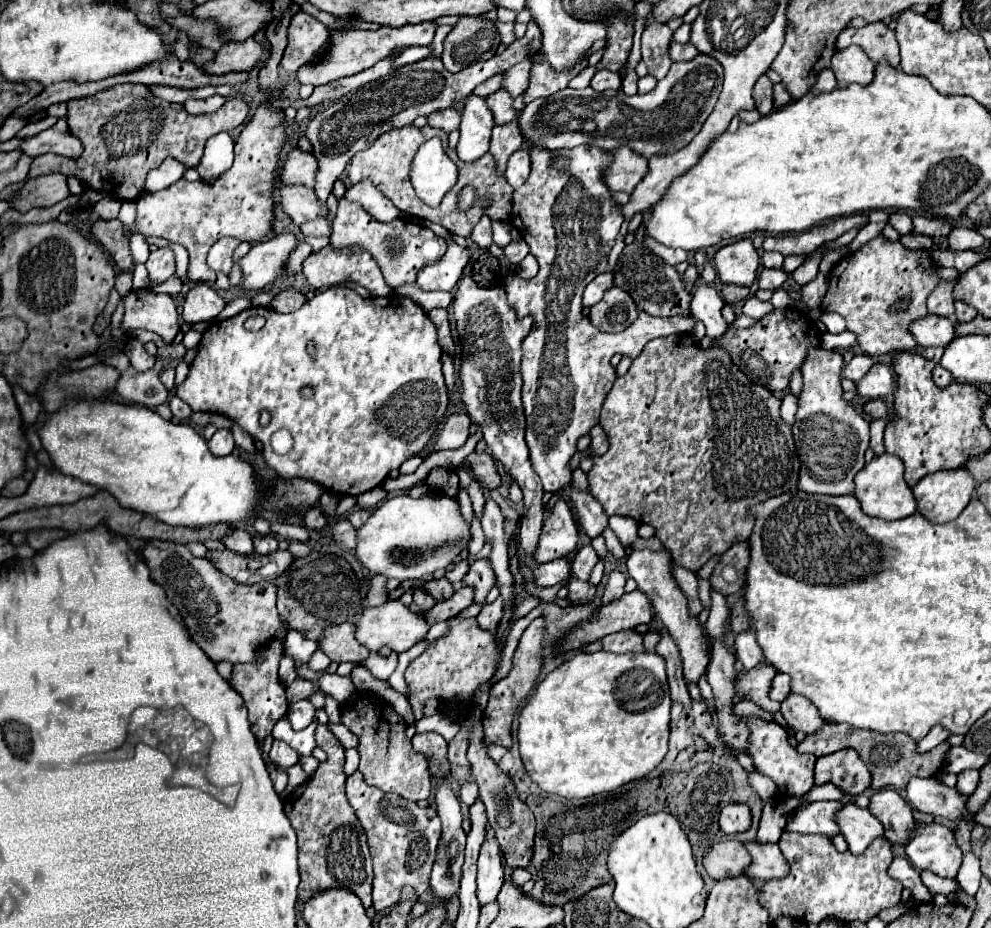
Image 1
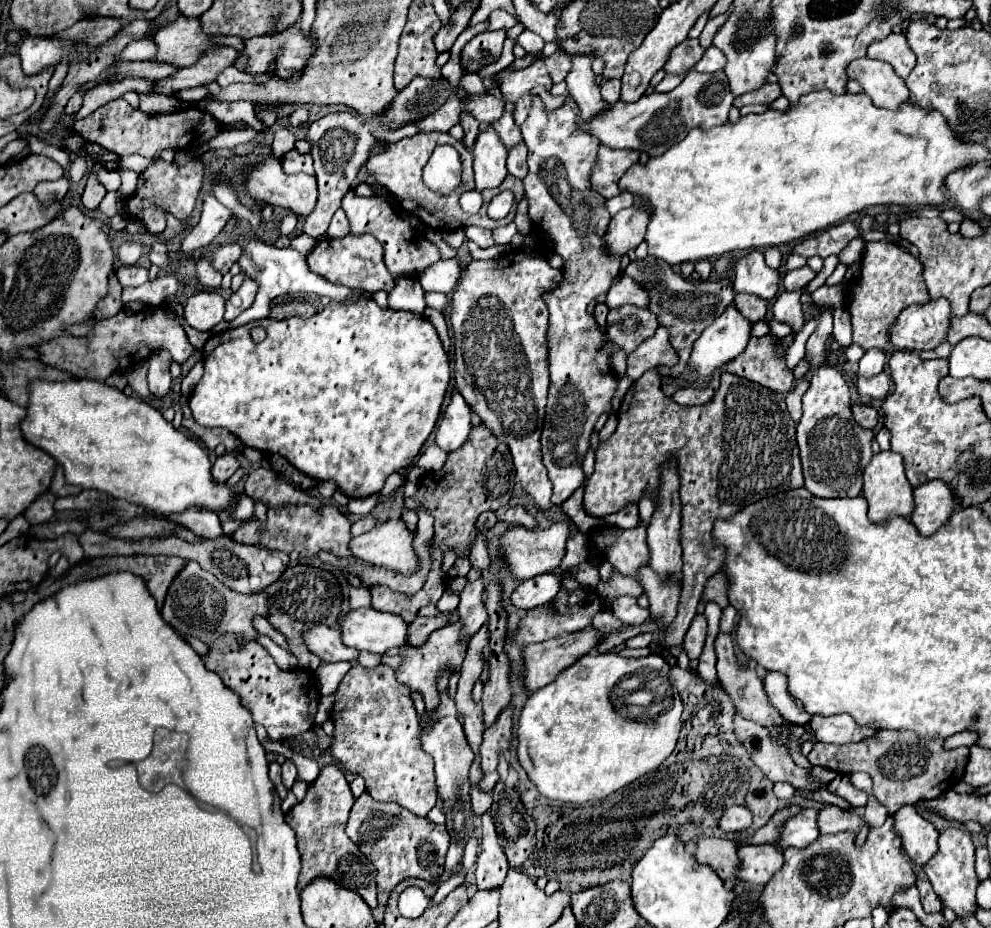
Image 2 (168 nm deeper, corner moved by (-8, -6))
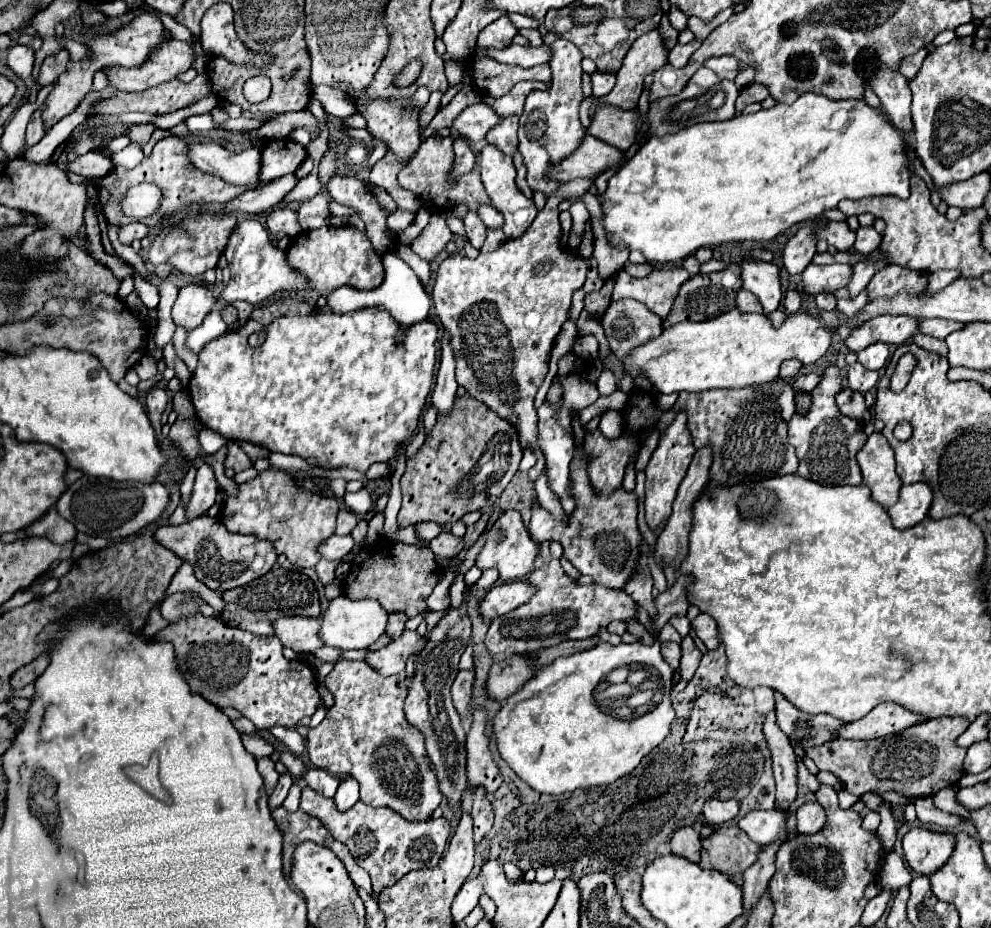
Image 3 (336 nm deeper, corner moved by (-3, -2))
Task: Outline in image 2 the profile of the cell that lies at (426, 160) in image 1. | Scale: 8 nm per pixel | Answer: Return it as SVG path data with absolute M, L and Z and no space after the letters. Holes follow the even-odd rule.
M437 146L423 168L423 184L443 196L449 196L461 184L461 162L453 146Z

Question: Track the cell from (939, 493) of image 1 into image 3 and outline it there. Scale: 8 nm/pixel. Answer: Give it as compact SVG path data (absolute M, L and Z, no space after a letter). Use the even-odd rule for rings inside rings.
M906 484L900 488L900 496L898 502L890 508L886 508L894 528L904 530L904 528L912 528L914 524L922 522L922 518L926 518L926 512L930 508L930 500L932 500L932 492L928 484Z

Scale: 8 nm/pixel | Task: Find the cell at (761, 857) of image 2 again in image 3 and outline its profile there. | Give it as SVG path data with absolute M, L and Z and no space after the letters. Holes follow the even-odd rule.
M722 824L716 826L708 838L702 838L702 860L698 866L736 876L754 864L758 852L760 846L754 844L736 824Z

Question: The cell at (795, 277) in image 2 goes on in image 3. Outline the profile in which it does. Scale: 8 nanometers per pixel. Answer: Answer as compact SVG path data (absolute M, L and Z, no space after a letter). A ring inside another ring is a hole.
M808 264L800 276L804 282L804 290L808 294L820 294L844 288L850 282L852 272L854 268L850 264L832 264L832 266Z

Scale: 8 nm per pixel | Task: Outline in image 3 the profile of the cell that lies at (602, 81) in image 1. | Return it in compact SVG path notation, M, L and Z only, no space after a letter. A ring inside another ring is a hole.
M594 72L592 74L592 90L594 90L594 98L602 98L606 96L616 84L616 76L614 74L606 74L606 72Z

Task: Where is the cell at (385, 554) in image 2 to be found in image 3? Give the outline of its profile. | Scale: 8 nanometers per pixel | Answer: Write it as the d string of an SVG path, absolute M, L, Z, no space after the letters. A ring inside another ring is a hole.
M330 536L318 546L318 552L326 560L342 560L350 550L352 550L352 536Z

